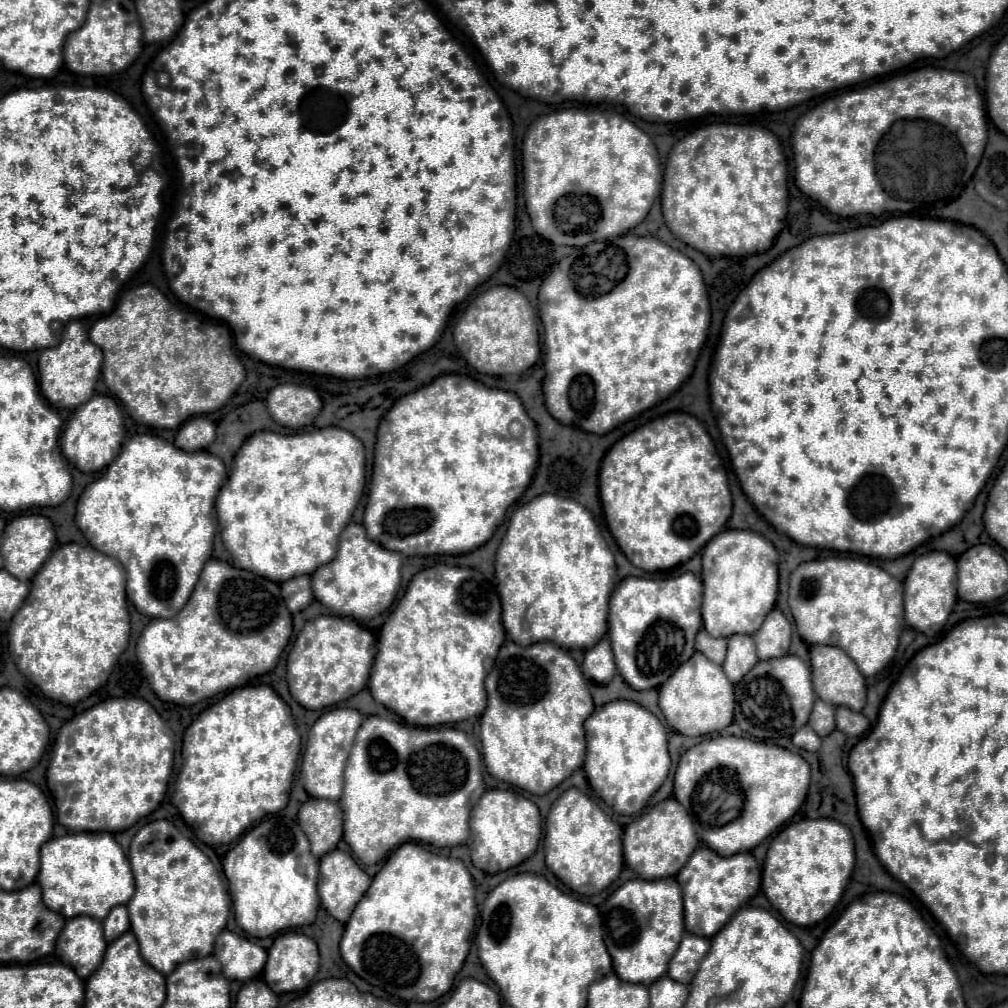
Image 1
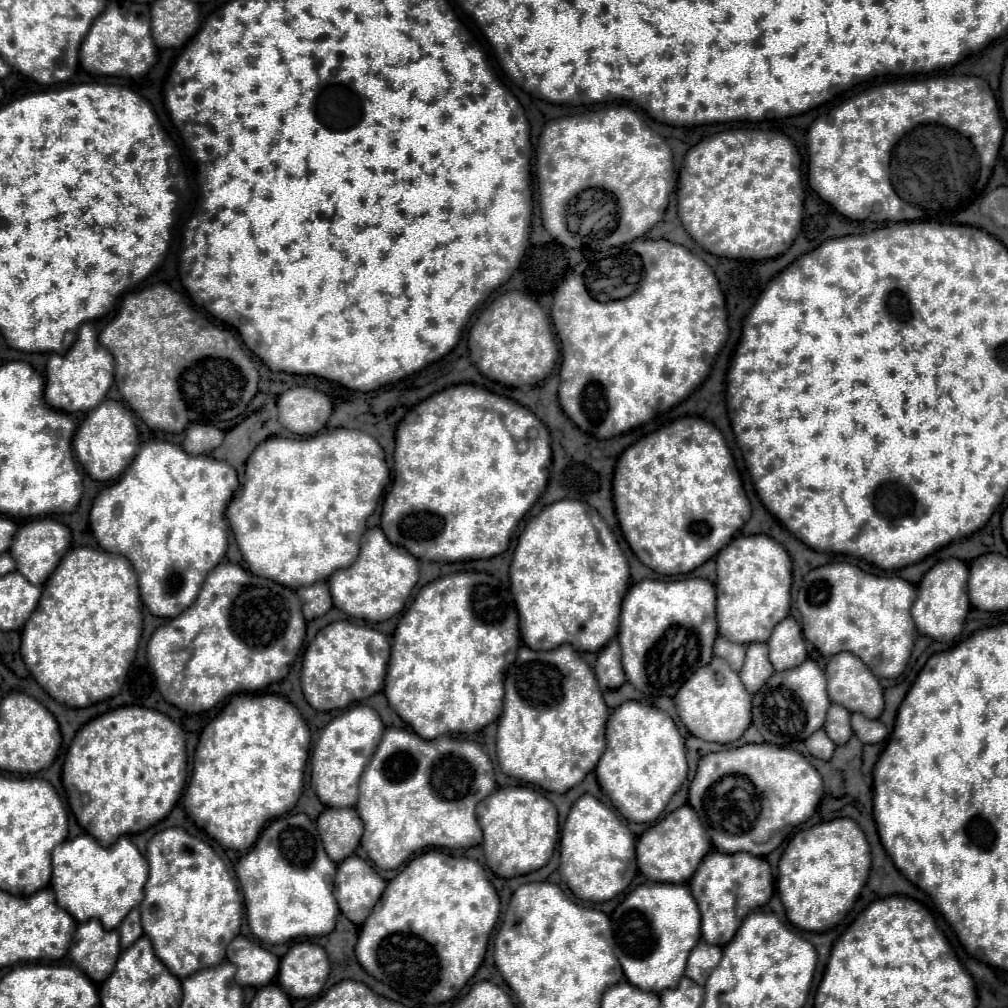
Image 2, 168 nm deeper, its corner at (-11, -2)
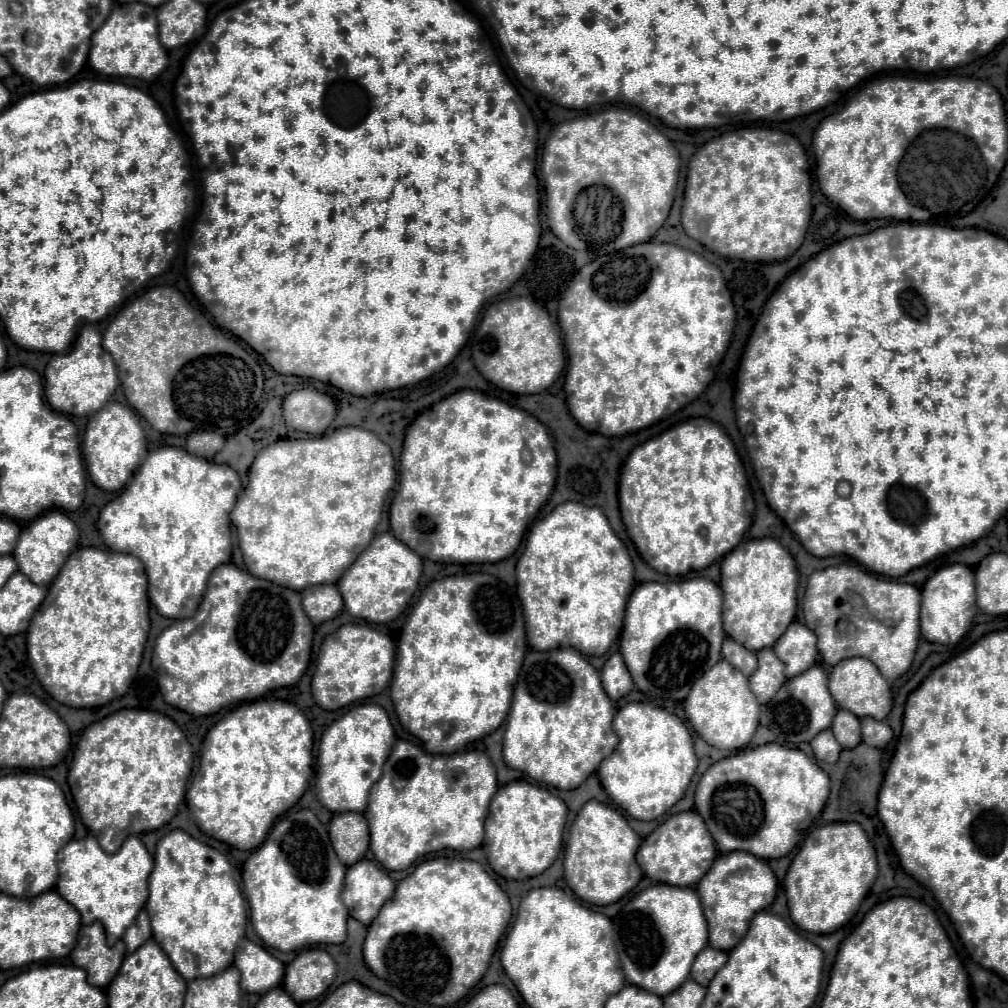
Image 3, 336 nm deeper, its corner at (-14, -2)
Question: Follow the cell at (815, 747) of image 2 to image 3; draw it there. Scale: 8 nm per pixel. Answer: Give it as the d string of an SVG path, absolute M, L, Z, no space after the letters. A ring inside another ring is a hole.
M831 729L819 733L813 741L811 741L813 753L817 759L827 761L827 763L835 763L839 759L841 753L841 745L835 741L835 735L831 733Z

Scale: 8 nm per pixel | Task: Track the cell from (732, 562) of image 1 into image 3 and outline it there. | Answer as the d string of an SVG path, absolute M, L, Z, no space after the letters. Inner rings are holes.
M771 537L751 539L737 545L721 561L723 627L725 633L745 649L759 651L773 647L795 619L797 609L797 567L791 553Z

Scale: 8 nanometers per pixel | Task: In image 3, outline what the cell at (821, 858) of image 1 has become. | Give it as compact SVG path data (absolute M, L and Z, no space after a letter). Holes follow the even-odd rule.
M829 823L815 827L807 839L803 841L799 853L789 865L787 877L785 877L785 893L787 893L787 905L791 911L793 923L809 933L833 933L839 927L843 927L861 907L863 897L869 893L873 881L877 877L877 857L875 849L869 843L865 831L859 823Z

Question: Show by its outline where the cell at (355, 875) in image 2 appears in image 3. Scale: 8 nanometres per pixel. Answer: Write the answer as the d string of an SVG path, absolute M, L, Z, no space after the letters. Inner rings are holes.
M361 859L347 869L341 899L351 917L363 925L369 925L393 891L395 881L373 861Z

